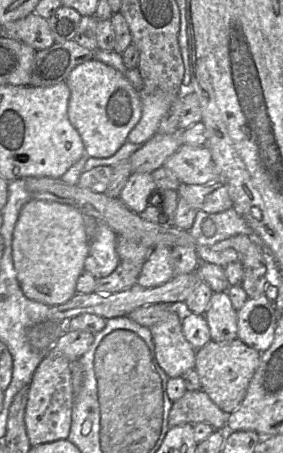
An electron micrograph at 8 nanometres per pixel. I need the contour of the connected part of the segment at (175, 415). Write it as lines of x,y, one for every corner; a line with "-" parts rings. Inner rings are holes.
202,389
186,390
180,399
173,402
168,416
168,425
171,428
181,424
205,422
214,430
227,431
229,414
222,411

